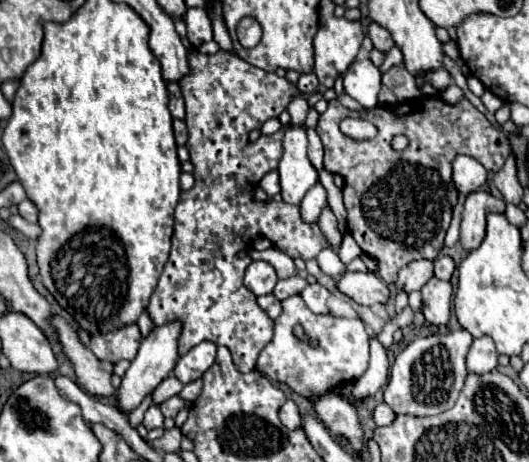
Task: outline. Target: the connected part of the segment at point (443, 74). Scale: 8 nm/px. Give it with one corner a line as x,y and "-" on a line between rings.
439,69
439,71
433,71
433,73
427,73
425,77
419,77
417,79
417,87
421,87
423,85
423,81
427,81
427,83
431,83
435,89
439,89
439,91
443,91
443,89
447,89
453,81
451,81
451,75
445,71
445,69

